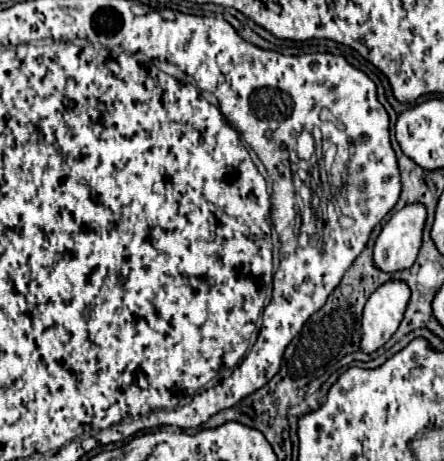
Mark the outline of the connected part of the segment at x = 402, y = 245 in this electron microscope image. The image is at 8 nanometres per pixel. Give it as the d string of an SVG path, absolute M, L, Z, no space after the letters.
M406 205L390 217L374 243L374 265L384 273L396 273L412 267L422 245L422 227L426 221L424 205Z

